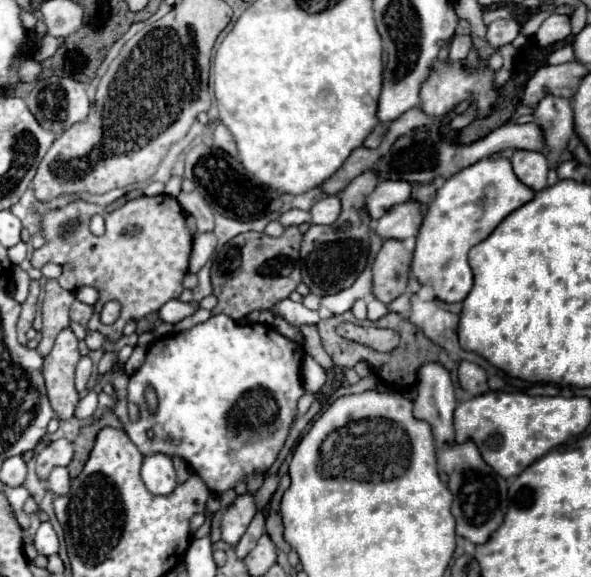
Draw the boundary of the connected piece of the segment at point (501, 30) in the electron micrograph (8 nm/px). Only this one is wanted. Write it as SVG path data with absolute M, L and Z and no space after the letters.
M500 19L500 21L494 21L488 25L488 43L492 47L500 47L500 45L506 45L510 41L514 41L520 33L520 25L514 21L514 19Z

